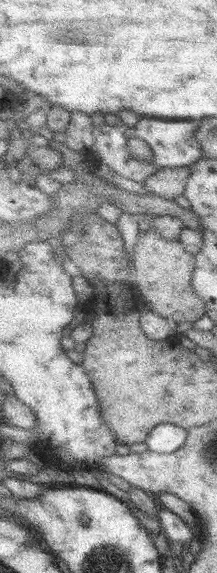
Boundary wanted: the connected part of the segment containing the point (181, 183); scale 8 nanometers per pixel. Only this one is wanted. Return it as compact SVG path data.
M193 167L162 168L157 174L148 178L144 187L147 187L155 195L175 200L179 196L185 196L191 172L193 172Z

